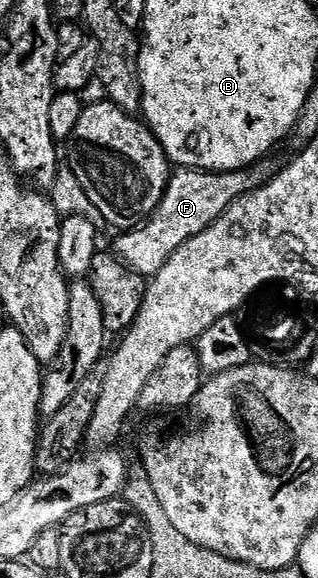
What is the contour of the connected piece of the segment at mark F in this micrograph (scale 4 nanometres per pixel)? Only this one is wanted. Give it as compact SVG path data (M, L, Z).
M270 160L254 163L245 170L187 170L178 168L171 173L170 183L153 214L145 222L117 235L112 246L127 266L143 276L153 276L192 236L200 236L204 228L215 222L225 210L245 194L266 185L276 173Z

